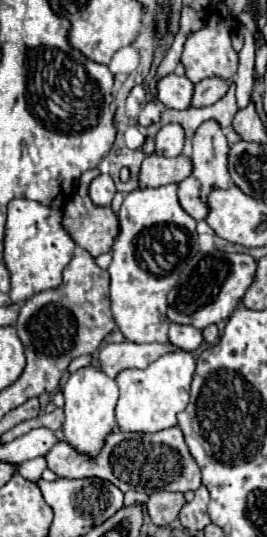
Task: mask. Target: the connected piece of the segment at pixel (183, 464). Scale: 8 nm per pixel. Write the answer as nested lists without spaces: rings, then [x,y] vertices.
[[[116,426],[106,440],[104,450],[94,458],[86,458],[74,452],[64,438],[62,428],[54,430],[58,437],[56,446],[46,454],[48,468],[56,472],[60,478],[102,478],[118,486],[122,492],[138,490],[138,492],[186,492],[196,490],[200,486],[200,468],[188,452],[184,436],[180,428],[168,428],[154,434],[126,434]]]

